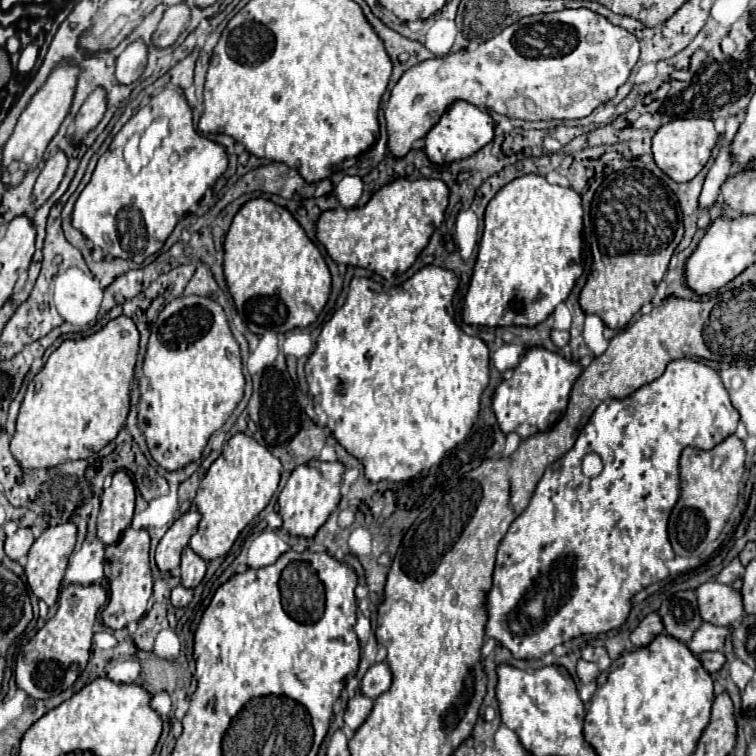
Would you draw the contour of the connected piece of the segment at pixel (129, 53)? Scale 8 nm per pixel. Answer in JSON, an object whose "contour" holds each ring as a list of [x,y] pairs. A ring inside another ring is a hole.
{"contour":[[[139,40],[129,44],[115,62],[115,78],[119,84],[127,86],[137,82],[147,66],[147,46]]]}

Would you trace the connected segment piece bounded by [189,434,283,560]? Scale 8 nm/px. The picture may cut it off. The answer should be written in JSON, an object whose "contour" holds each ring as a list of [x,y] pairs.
{"contour":[[[235,434],[201,480],[195,504],[203,516],[189,546],[203,558],[213,560],[231,550],[241,530],[269,504],[281,478],[281,462],[255,438]]]}

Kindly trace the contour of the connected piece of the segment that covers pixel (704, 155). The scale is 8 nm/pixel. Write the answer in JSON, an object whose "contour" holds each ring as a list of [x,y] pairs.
{"contour":[[[679,118],[657,130],[653,136],[653,158],[655,164],[675,182],[693,180],[711,158],[711,150],[717,144],[717,132],[711,120],[705,118]]]}

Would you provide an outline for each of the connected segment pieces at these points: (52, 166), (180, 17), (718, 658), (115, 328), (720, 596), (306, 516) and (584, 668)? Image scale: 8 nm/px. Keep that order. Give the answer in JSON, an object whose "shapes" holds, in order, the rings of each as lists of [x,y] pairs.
{"shapes":[[[[57,152],[47,160],[47,164],[41,170],[41,174],[39,174],[37,182],[35,182],[35,188],[33,188],[33,204],[35,204],[35,208],[43,206],[43,202],[57,190],[57,186],[63,180],[65,168],[67,168],[67,156],[63,152]]],[[[177,4],[171,6],[163,20],[159,22],[155,34],[153,34],[153,46],[155,48],[169,48],[175,44],[177,36],[181,34],[183,26],[189,22],[189,4]]],[[[703,652],[703,654],[699,656],[699,662],[703,664],[703,668],[705,668],[709,674],[715,674],[715,672],[719,672],[719,670],[723,668],[725,656],[723,656],[723,652]]],[[[127,316],[113,318],[99,332],[81,338],[65,340],[47,360],[43,370],[29,382],[25,400],[17,418],[17,432],[11,440],[11,452],[25,470],[51,468],[71,460],[83,460],[107,446],[123,428],[131,406],[131,382],[139,352],[139,330]]],[[[715,580],[697,588],[697,600],[701,618],[715,626],[729,626],[743,616],[741,594]]],[[[311,460],[309,464],[297,466],[285,488],[279,494],[279,514],[283,518],[283,528],[289,534],[311,538],[315,532],[325,524],[329,514],[337,508],[341,500],[341,478],[343,478],[345,466],[341,462],[321,462]]],[[[579,660],[579,664],[577,664],[577,676],[579,676],[579,680],[583,684],[587,684],[587,682],[591,682],[591,680],[595,680],[599,676],[599,668],[593,662]]]]}

